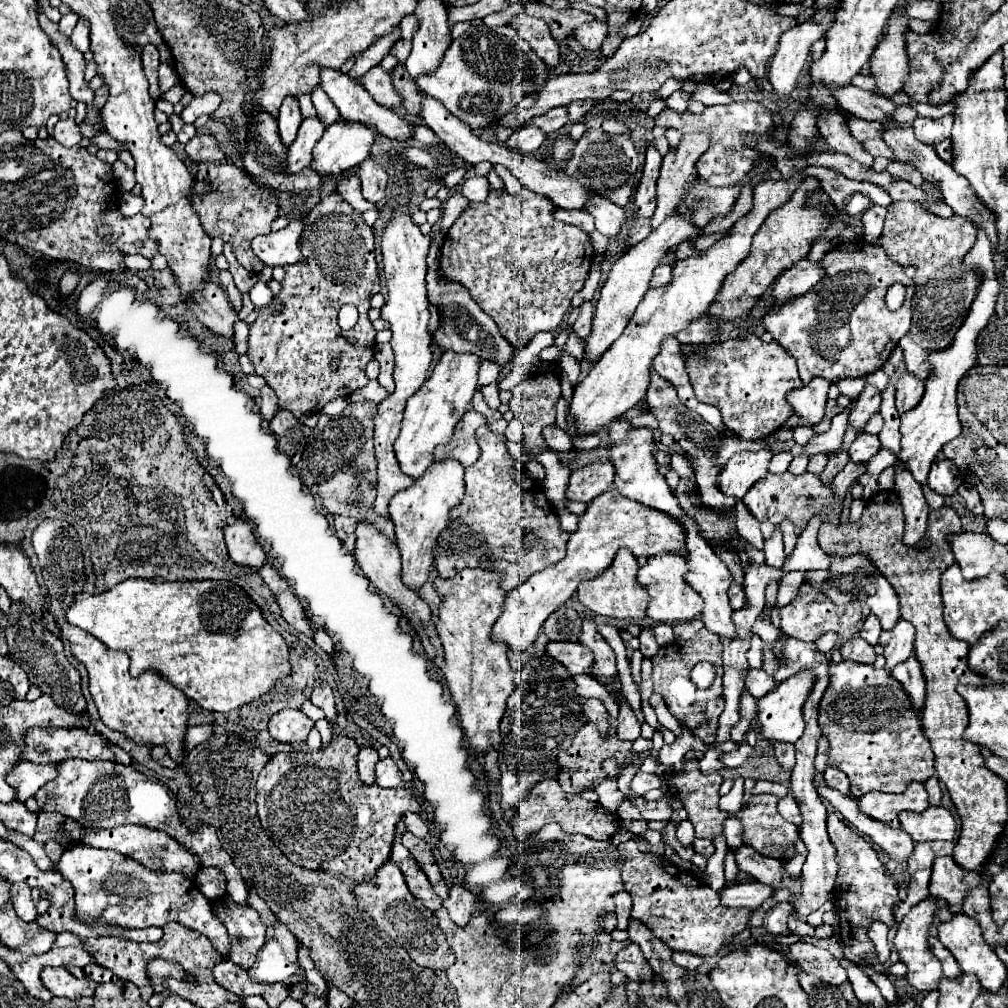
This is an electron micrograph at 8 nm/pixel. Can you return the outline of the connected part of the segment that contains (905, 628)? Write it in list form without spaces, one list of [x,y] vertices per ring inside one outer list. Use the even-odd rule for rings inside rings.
[[[899,620],[893,630],[881,634],[879,644],[885,650],[883,652],[883,656],[887,660],[885,670],[891,674],[893,668],[897,664],[905,662],[911,656],[911,652],[913,652],[913,626],[911,626],[911,622]]]

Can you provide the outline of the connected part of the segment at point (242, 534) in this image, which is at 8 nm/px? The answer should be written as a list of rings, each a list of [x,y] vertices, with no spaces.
[[[235,520],[233,524],[225,526],[225,542],[227,542],[229,558],[235,564],[261,568],[267,562],[267,556],[253,534],[253,528],[243,520]]]

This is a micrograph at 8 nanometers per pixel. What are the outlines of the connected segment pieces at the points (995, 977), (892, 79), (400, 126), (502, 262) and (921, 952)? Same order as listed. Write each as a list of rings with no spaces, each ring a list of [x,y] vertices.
[[[961,912],[953,914],[951,920],[947,922],[941,922],[937,926],[937,936],[939,940],[943,942],[943,946],[955,956],[955,960],[959,962],[961,970],[965,974],[975,974],[981,982],[981,986],[989,992],[997,992],[1005,982],[1007,982],[1007,966],[997,958],[995,950],[983,940],[983,934],[981,934],[981,928],[977,924],[975,918],[969,918]]]
[[[903,6],[895,8],[893,18],[887,22],[887,36],[875,48],[871,56],[873,80],[877,82],[877,92],[889,96],[903,88],[905,78],[909,76],[909,58],[905,54],[905,38],[903,32],[907,30],[907,12]]]
[[[325,70],[325,74],[321,74],[321,86],[323,90],[327,92],[327,96],[333,100],[333,104],[339,108],[341,116],[347,118],[347,120],[353,120],[353,122],[361,122],[365,126],[371,126],[373,130],[377,130],[381,136],[387,136],[389,140],[395,140],[395,142],[409,142],[413,140],[413,130],[415,130],[415,124],[411,120],[405,120],[401,116],[397,116],[393,110],[377,104],[371,94],[359,84],[359,82],[353,82],[347,74],[339,72],[339,70]]]
[[[491,190],[487,200],[469,204],[441,246],[441,276],[463,284],[517,350],[523,350],[537,332],[557,330],[595,258],[589,236],[577,226],[557,222],[553,208],[549,198],[531,190],[521,190],[519,196]]]
[[[925,898],[923,902],[919,902],[905,918],[903,922],[899,924],[897,928],[897,936],[893,940],[895,944],[895,950],[899,954],[899,960],[907,966],[907,982],[919,990],[919,992],[931,992],[931,990],[937,990],[937,982],[943,978],[943,972],[941,972],[941,962],[931,954],[929,950],[929,944],[927,944],[927,936],[929,936],[929,930],[931,930],[931,924],[933,924],[933,914],[937,910],[937,902],[933,898]]]

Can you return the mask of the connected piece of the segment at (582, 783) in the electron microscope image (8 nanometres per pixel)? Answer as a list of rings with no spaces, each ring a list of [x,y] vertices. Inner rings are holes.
[[[587,722],[587,724],[583,724],[583,726],[577,730],[577,734],[575,734],[575,738],[573,738],[573,744],[571,744],[567,750],[559,752],[557,764],[563,766],[563,768],[569,768],[571,780],[573,780],[573,786],[575,786],[575,788],[595,788],[599,782],[605,780],[605,772],[601,770],[601,764],[603,764],[603,760],[607,760],[607,758],[615,758],[615,760],[617,760],[617,766],[619,766],[619,772],[621,772],[621,770],[627,768],[627,766],[623,766],[623,762],[625,762],[627,758],[629,758],[631,762],[635,762],[635,760],[637,760],[637,754],[631,756],[631,744],[621,742],[615,734],[613,734],[609,740],[603,740],[603,738],[599,736],[597,726],[595,726],[593,722]]]

